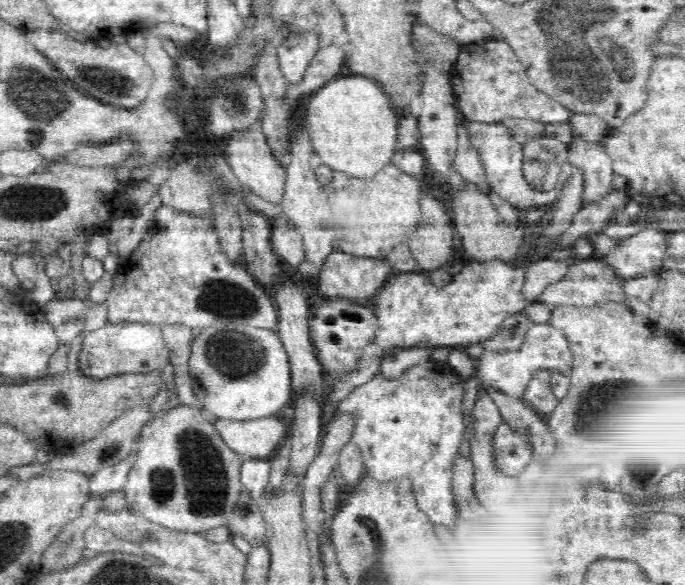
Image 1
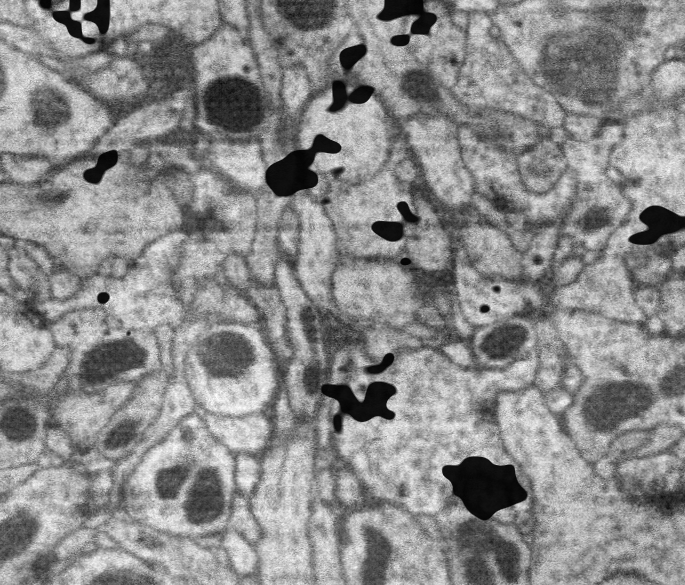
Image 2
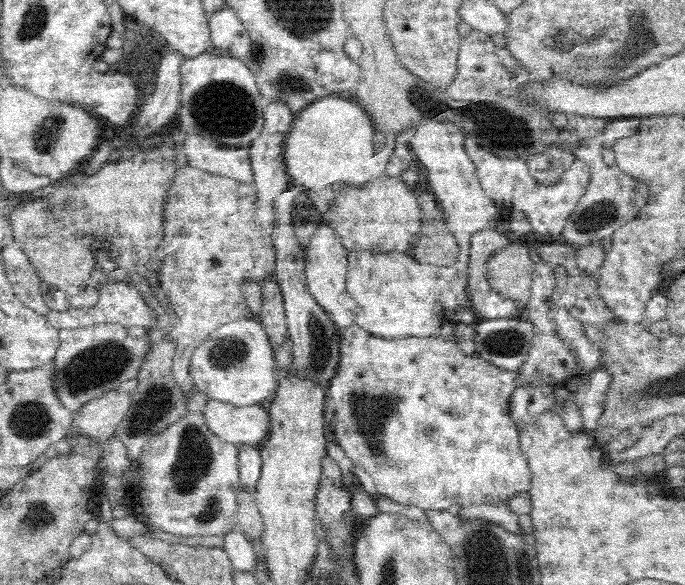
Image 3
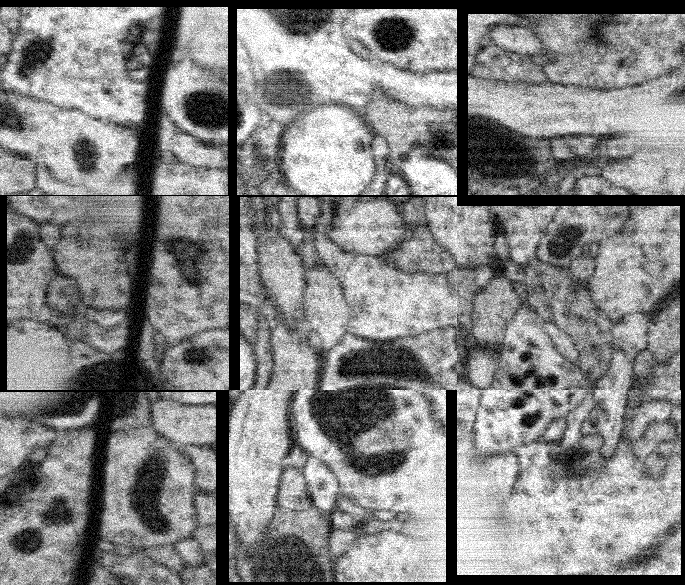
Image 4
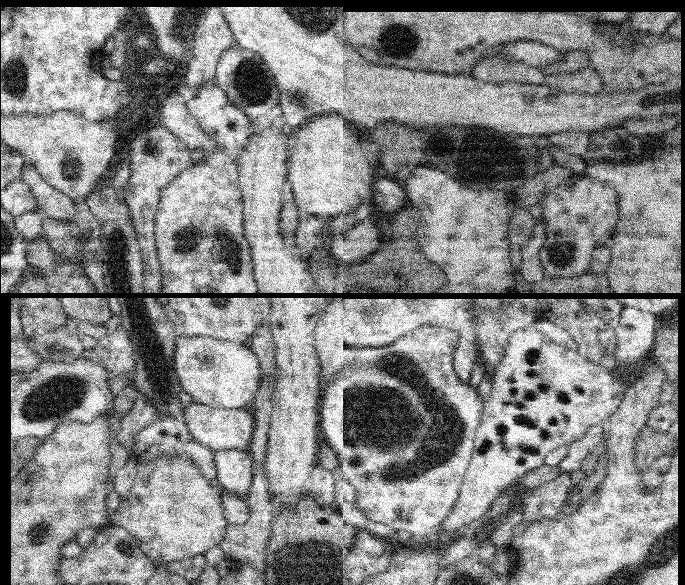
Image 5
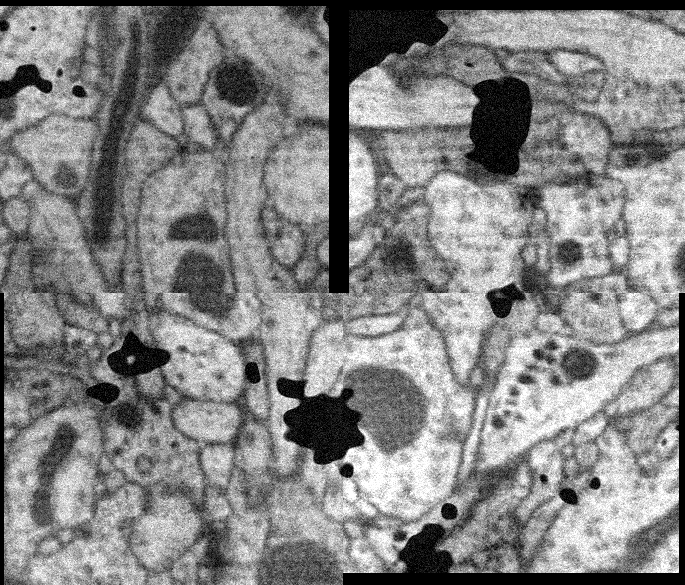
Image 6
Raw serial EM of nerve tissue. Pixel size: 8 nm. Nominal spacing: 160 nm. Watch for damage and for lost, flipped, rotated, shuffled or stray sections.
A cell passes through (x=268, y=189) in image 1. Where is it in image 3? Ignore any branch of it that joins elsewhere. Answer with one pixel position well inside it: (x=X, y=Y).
(x=235, y=163)

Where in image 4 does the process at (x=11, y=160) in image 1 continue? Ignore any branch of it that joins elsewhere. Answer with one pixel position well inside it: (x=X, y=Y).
(x=49, y=185)

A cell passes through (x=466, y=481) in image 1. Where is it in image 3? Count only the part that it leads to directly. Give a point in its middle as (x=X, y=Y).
(x=497, y=572)

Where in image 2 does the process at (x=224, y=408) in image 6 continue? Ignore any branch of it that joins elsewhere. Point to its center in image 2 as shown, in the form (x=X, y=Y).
(x=251, y=436)

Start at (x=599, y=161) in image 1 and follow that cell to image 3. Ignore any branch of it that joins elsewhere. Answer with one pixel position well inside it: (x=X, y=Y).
(x=611, y=199)

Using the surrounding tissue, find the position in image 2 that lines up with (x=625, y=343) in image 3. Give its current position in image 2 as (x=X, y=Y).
(x=616, y=348)

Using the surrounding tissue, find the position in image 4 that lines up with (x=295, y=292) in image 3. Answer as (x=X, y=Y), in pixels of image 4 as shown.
(x=285, y=297)

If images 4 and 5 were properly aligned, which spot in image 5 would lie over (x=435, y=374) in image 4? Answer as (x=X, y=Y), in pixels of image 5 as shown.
(x=425, y=380)

